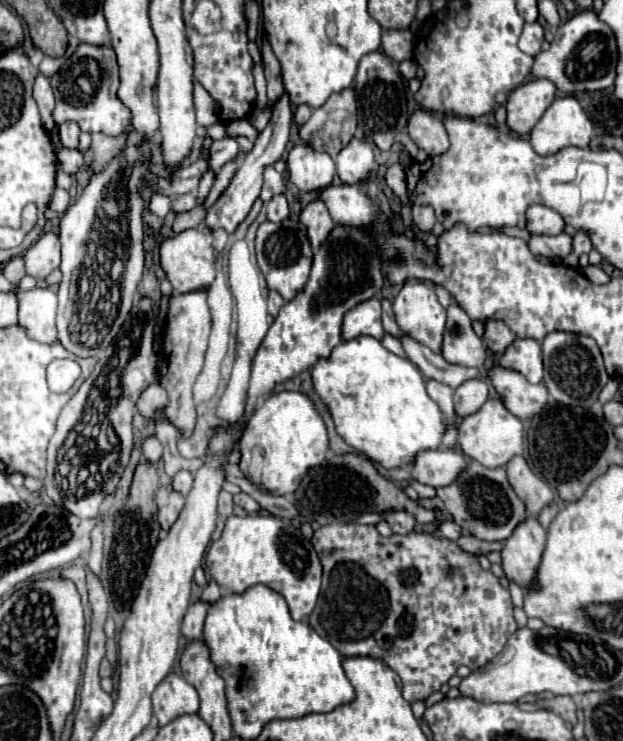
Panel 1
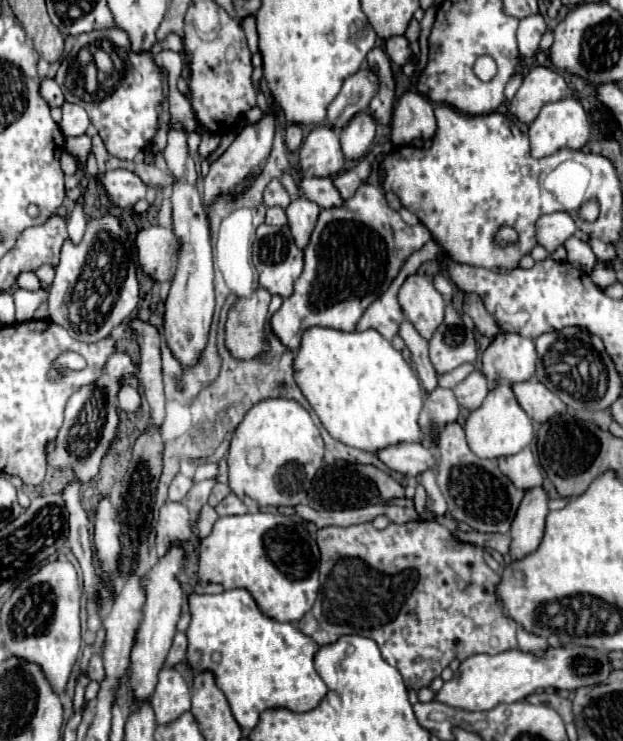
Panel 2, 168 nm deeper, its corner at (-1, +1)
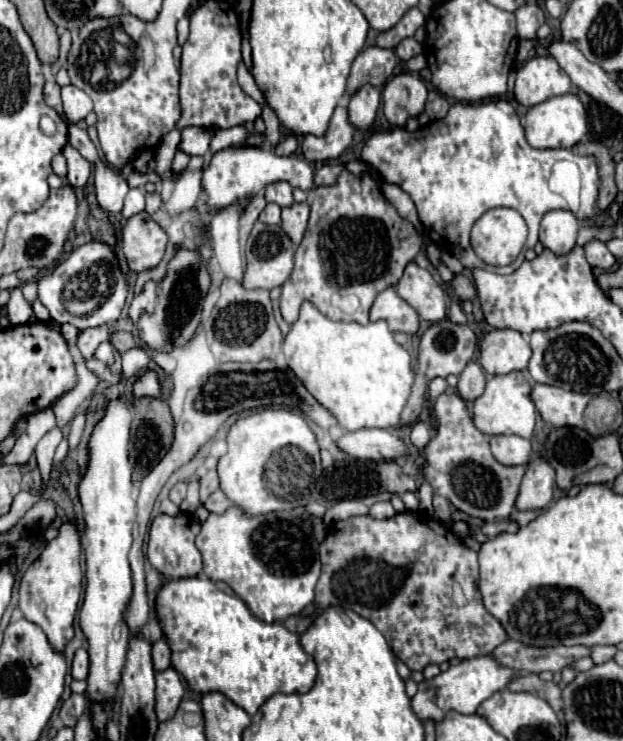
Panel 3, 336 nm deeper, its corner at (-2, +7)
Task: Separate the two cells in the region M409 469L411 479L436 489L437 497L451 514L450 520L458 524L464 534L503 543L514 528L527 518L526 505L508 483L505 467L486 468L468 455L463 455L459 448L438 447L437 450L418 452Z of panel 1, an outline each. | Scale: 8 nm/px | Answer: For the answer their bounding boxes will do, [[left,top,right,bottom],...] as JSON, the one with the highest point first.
[[409,448,466,488],[436,455,527,543]]

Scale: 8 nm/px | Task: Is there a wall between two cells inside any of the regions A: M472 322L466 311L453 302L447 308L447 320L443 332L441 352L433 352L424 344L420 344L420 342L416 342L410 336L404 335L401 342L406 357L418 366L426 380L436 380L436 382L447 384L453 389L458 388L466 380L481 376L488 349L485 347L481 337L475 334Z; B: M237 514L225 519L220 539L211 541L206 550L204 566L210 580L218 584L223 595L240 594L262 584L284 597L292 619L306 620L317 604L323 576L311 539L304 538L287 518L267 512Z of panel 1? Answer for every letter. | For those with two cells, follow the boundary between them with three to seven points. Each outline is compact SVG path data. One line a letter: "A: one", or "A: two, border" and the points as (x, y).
A: two, border (439, 354), (447, 362), (473, 366), (480, 371)
B: one

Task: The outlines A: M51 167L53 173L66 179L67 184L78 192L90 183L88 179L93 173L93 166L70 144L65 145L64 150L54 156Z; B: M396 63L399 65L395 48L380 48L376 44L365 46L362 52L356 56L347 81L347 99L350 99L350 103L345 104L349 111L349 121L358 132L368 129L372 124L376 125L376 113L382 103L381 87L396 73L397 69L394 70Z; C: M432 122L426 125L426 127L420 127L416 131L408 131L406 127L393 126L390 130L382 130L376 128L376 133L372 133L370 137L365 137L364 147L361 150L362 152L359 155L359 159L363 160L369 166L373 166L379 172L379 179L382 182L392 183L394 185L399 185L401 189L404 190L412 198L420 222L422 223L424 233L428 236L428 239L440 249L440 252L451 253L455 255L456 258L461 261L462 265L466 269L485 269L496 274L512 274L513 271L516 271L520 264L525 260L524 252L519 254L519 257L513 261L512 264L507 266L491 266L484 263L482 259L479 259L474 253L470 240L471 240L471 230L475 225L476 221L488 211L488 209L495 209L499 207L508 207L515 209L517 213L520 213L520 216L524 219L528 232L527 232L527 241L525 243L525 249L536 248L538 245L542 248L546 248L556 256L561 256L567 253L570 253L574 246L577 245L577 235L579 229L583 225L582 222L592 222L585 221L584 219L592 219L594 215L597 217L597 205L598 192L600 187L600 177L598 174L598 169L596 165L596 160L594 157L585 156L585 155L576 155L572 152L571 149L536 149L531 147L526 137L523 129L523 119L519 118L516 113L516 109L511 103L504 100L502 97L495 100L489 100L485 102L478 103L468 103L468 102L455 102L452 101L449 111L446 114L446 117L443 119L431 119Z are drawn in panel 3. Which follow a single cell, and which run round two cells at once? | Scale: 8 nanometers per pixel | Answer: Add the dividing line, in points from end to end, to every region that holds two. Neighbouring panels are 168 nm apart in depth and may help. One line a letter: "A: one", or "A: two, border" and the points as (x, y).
A: two, border (61, 151), (66, 160), (67, 174), (65, 178)
B: two, border (380, 88), (377, 85), (365, 83), (348, 95)
C: two, border (582, 221), (569, 210), (550, 210), (541, 219), (539, 224), (539, 244)

